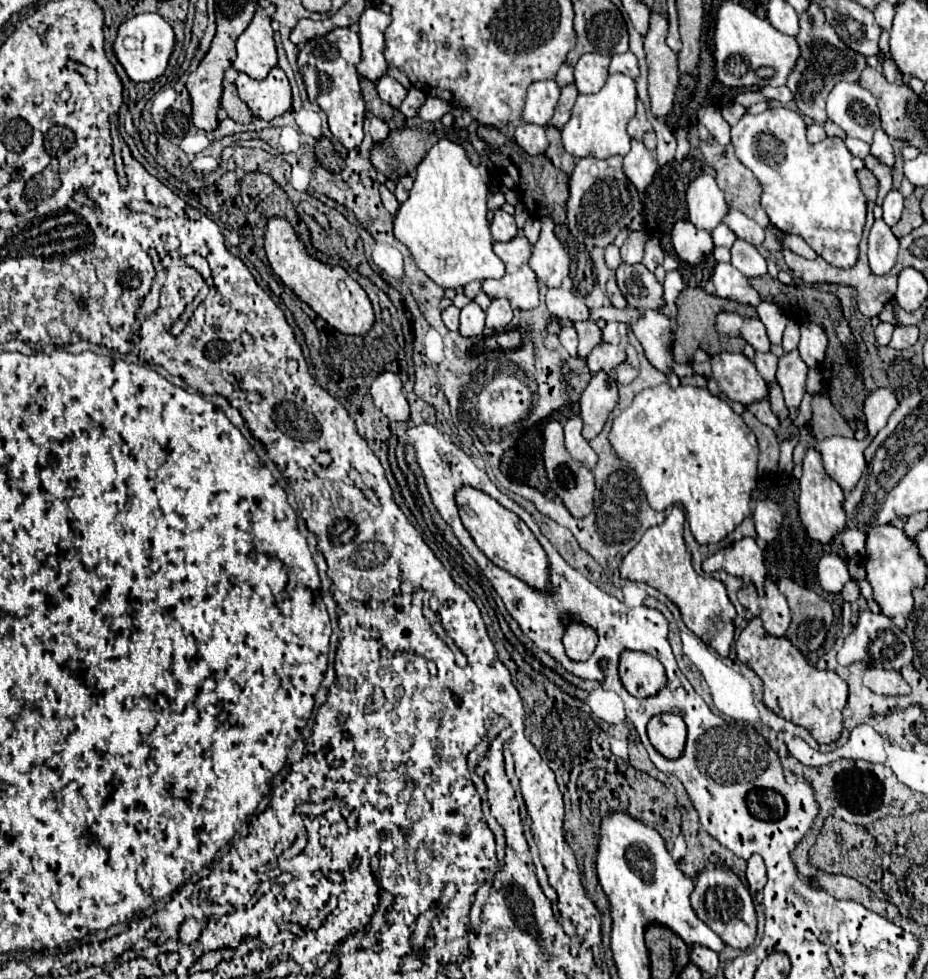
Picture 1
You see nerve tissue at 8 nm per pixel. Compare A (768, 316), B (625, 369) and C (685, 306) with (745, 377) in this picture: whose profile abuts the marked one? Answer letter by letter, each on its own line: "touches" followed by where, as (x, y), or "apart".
A: apart
B: apart
C: touches (727, 351)

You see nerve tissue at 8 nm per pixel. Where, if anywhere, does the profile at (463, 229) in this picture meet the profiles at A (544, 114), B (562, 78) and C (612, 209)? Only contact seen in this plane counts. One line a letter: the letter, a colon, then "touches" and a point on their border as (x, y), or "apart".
A: apart
B: apart
C: apart

